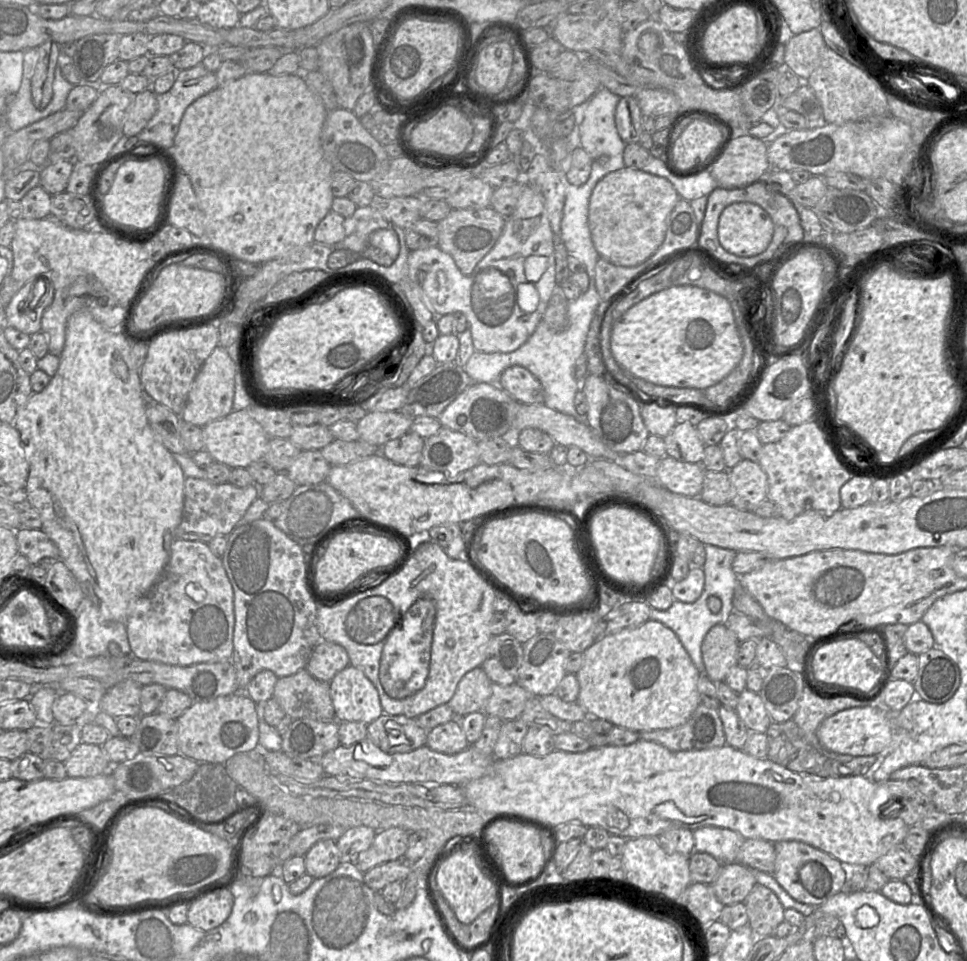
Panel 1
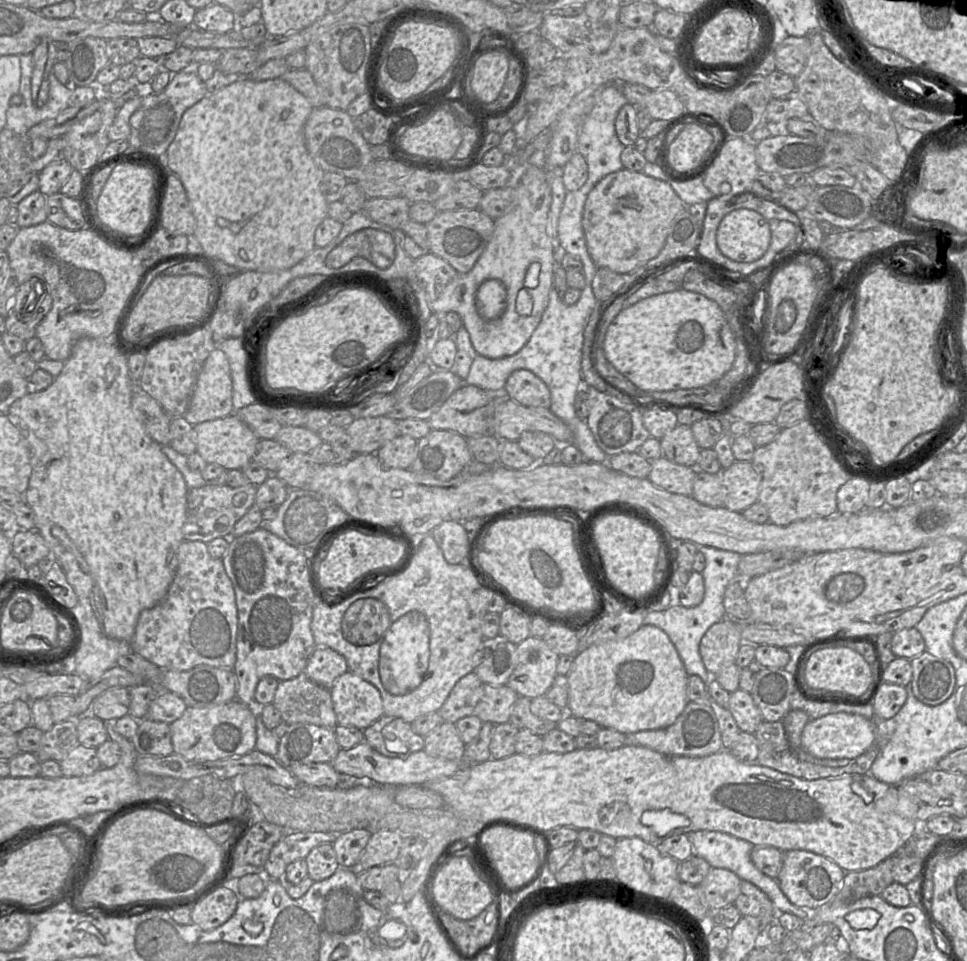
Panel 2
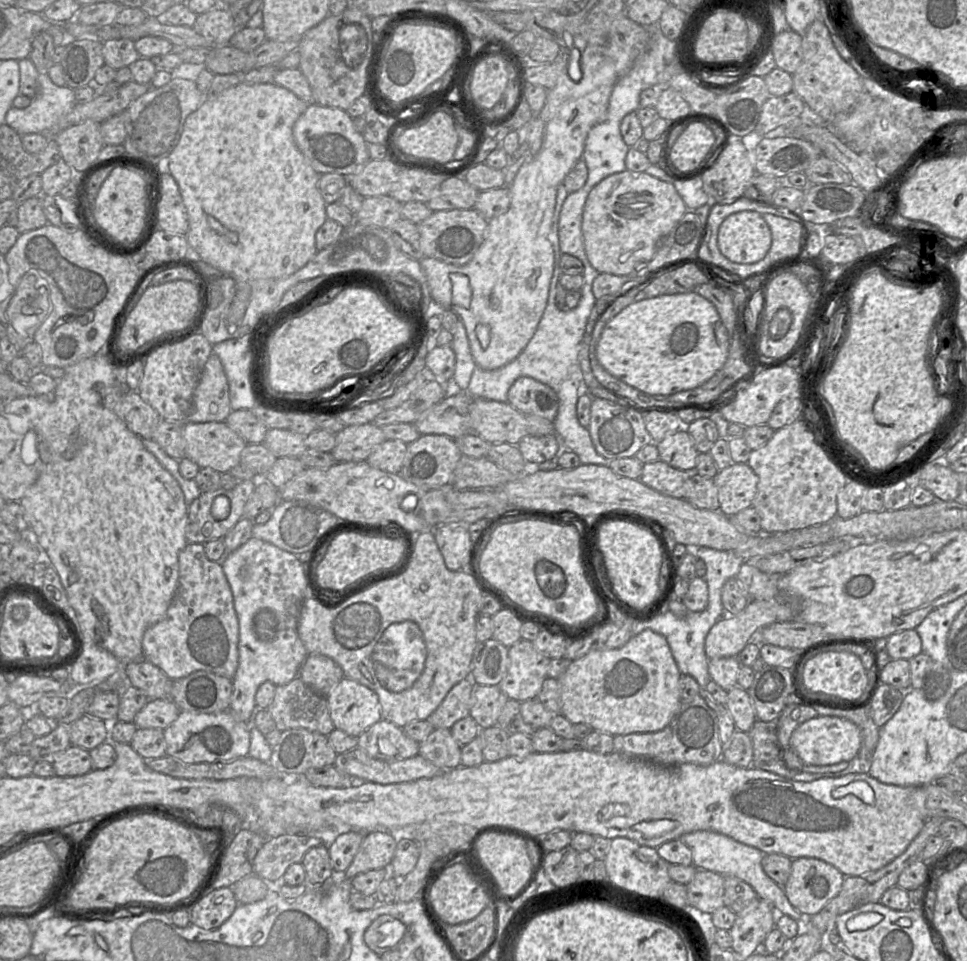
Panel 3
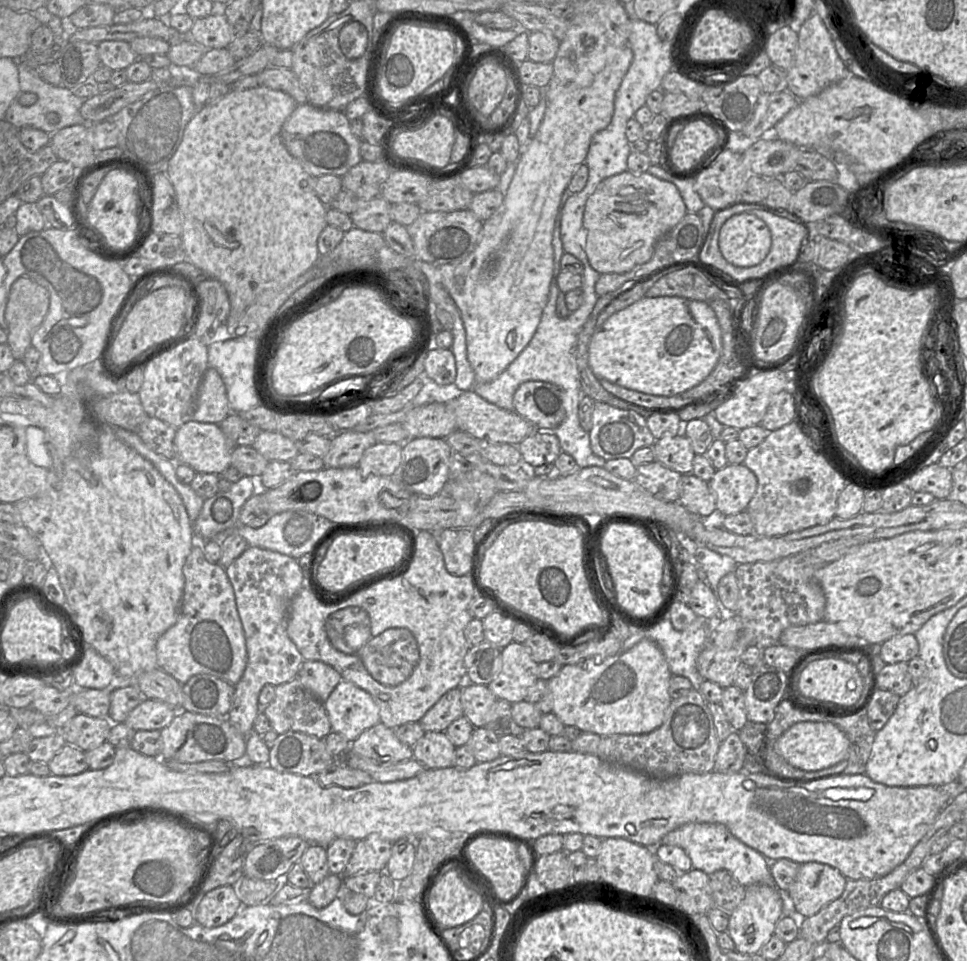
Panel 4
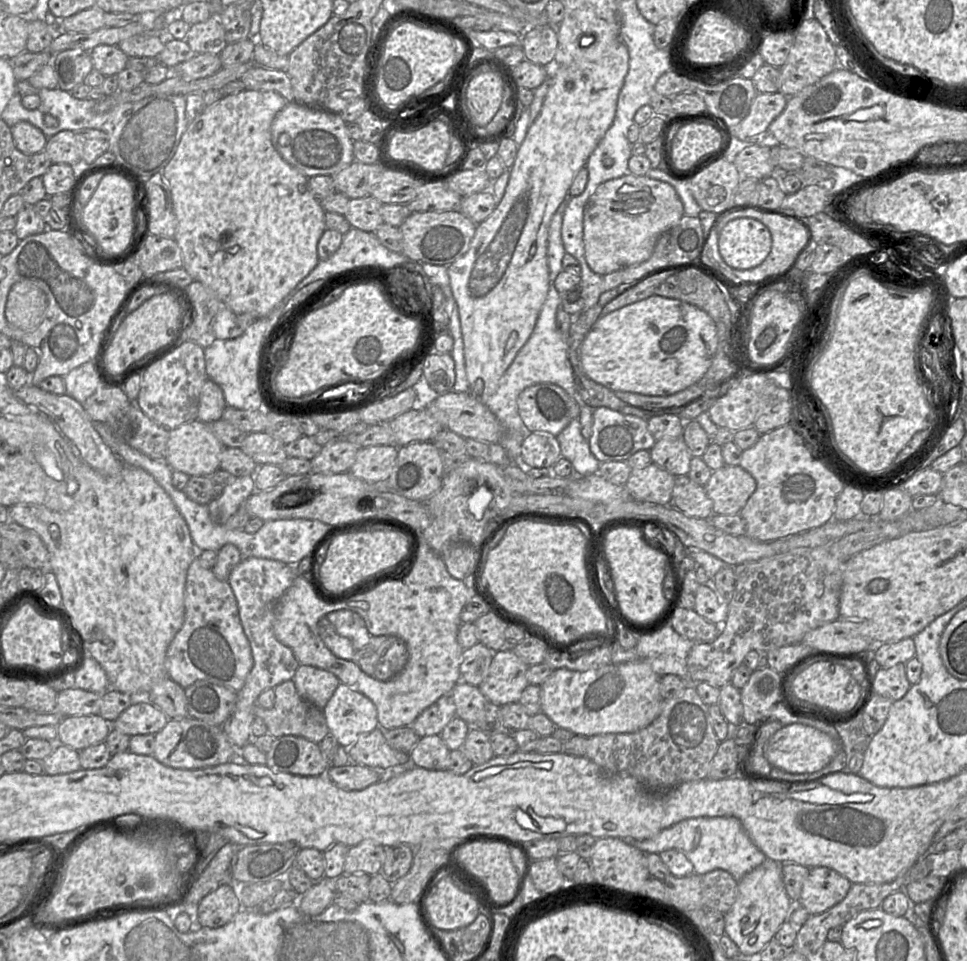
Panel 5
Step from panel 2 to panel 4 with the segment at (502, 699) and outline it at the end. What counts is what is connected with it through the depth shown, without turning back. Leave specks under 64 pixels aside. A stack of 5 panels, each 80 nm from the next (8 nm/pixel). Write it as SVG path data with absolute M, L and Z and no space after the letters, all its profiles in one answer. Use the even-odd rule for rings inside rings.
M464 682L461 687L463 716L474 728L486 727L488 712L496 702L496 696L486 685Z

